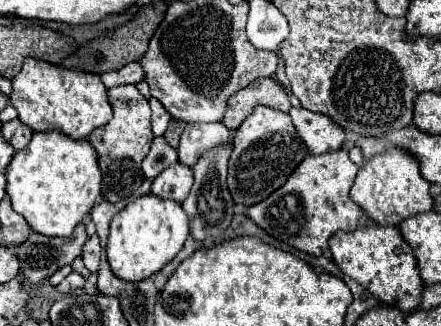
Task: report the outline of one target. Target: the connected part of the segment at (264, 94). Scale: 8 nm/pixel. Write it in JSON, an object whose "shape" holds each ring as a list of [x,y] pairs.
{"shape":[[[257,78],[247,88],[235,92],[229,98],[223,124],[229,130],[237,130],[241,126],[241,122],[251,114],[251,110],[259,104],[281,110],[281,112],[291,110],[287,92],[275,78]]]}

